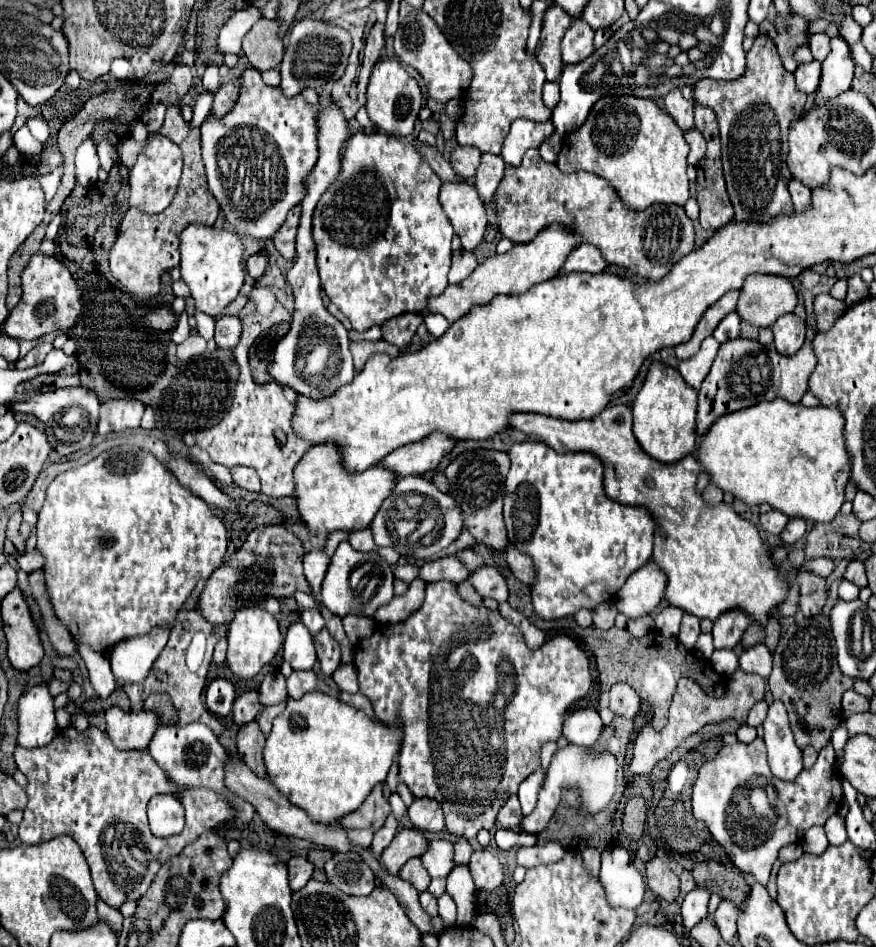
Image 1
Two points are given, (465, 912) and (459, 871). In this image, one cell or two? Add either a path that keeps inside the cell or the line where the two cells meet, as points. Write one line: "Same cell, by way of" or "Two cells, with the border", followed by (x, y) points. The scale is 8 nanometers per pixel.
Same cell, by way of (463, 892)

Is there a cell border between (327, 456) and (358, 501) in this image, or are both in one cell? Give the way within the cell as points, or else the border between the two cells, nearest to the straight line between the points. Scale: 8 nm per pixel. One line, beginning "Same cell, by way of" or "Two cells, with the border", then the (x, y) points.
Same cell, by way of (336, 480)

